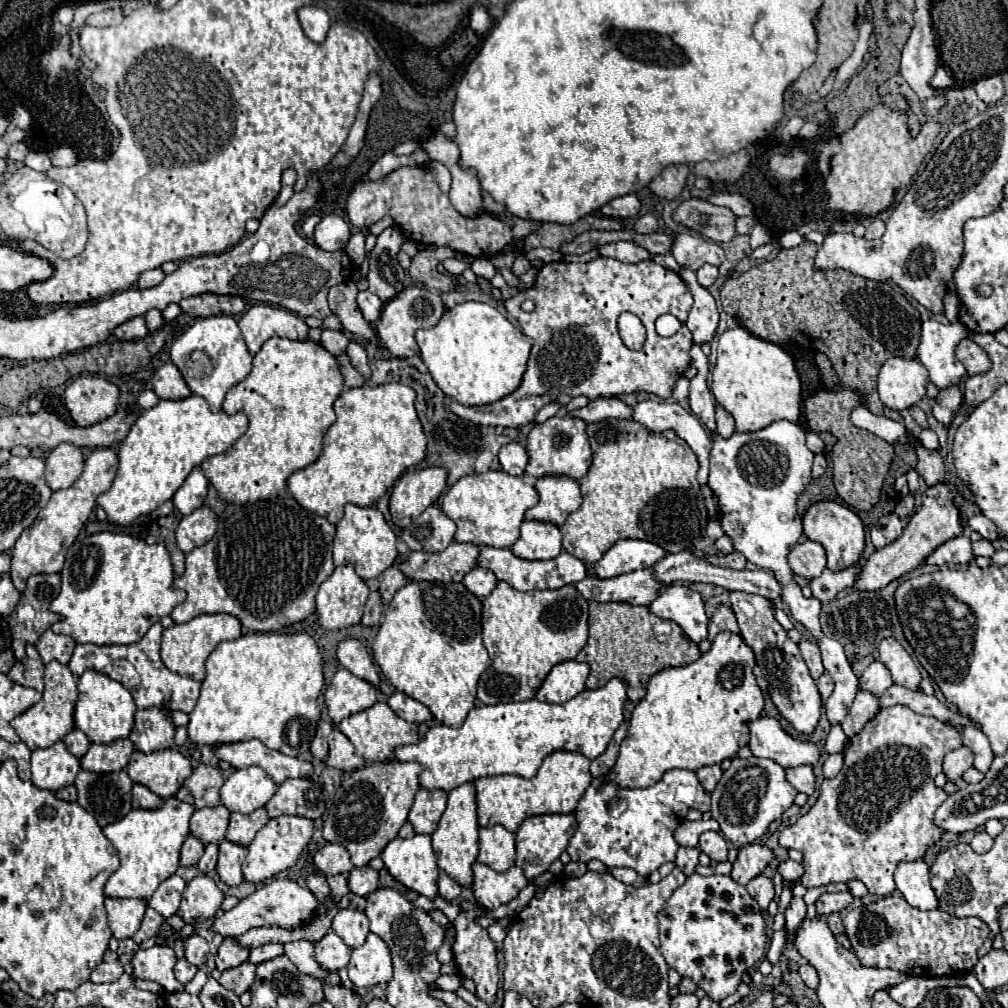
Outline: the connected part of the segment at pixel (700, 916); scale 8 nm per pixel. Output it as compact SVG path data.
M697 872L691 874L685 880L685 884L671 894L663 910L657 914L657 920L659 920L659 942L661 942L659 948L667 966L677 970L681 978L685 976L691 978L697 984L697 988L701 988L707 994L707 998L715 1002L721 1002L729 994L733 994L741 984L743 974L757 962L761 962L761 958L765 956L769 934L763 912L757 900L749 896L745 886L731 880L731 876L719 876L719 874L701 876Z

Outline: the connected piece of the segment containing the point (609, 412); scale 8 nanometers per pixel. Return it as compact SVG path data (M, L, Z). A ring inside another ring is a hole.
M595 398L587 406L577 408L569 414L581 418L583 422L597 422L605 418L631 418L633 412L629 412L629 406L617 398Z

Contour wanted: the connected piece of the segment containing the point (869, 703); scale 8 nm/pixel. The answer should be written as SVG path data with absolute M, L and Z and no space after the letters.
M857 692L857 700L849 710L849 716L843 720L841 728L847 738L855 736L875 714L879 712L879 698L869 696L869 692Z

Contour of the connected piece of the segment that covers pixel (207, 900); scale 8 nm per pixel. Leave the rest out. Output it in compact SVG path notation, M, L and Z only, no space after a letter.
M201 874L185 886L177 916L181 916L185 924L197 924L201 920L213 918L221 902L223 902L223 892L209 876Z

